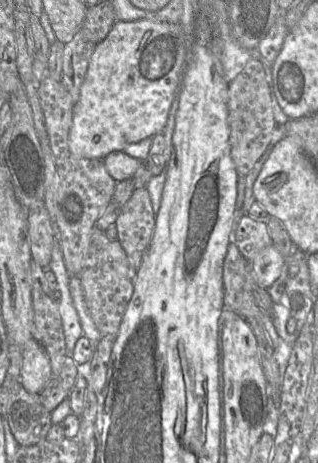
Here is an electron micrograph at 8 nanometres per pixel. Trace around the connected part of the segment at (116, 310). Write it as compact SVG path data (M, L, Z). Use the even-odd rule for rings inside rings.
M94 227L89 238L87 256L78 276L89 314L102 336L115 337L118 333L133 294L135 273L136 270L131 265L119 241L109 240L104 231Z

